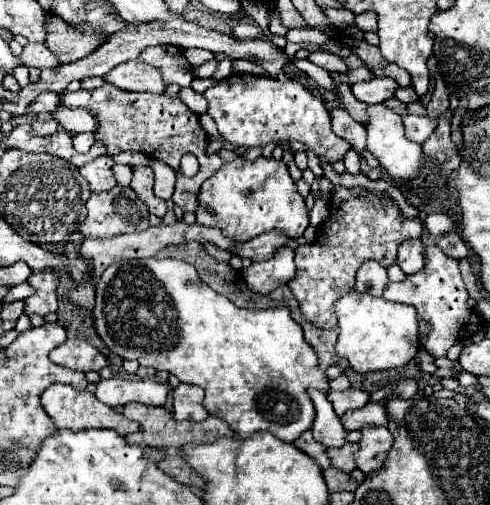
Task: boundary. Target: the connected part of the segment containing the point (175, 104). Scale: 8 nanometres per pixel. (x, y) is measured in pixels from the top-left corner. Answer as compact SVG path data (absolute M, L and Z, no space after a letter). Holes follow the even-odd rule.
M104 84L96 90L64 90L60 92L60 102L66 108L88 108L92 110L98 120L100 128L96 130L96 140L108 144L108 154L120 154L126 150L144 152L156 160L166 162L172 170L178 172L178 192L174 192L172 202L182 208L182 212L194 212L196 196L204 180L214 174L222 160L218 154L206 153L209 138L199 122L199 116L193 113L178 96L168 98L162 94L142 94L142 92L122 92L110 84ZM206 140L206 141L205 141ZM184 154L194 154L200 160L200 170L196 176L188 178L180 172L180 158Z

